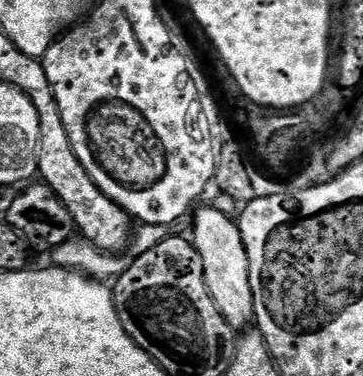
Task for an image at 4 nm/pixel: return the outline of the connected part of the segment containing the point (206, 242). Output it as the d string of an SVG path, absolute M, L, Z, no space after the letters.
M196 208L193 213L193 218L195 217L193 240L195 249L201 255L205 287L209 287L209 295L213 295L217 311L221 311L221 315L231 324L232 329L246 330L254 322L255 304L253 287L249 283L249 255L245 251L243 236L238 224L232 218L230 221L221 210L203 208Z

